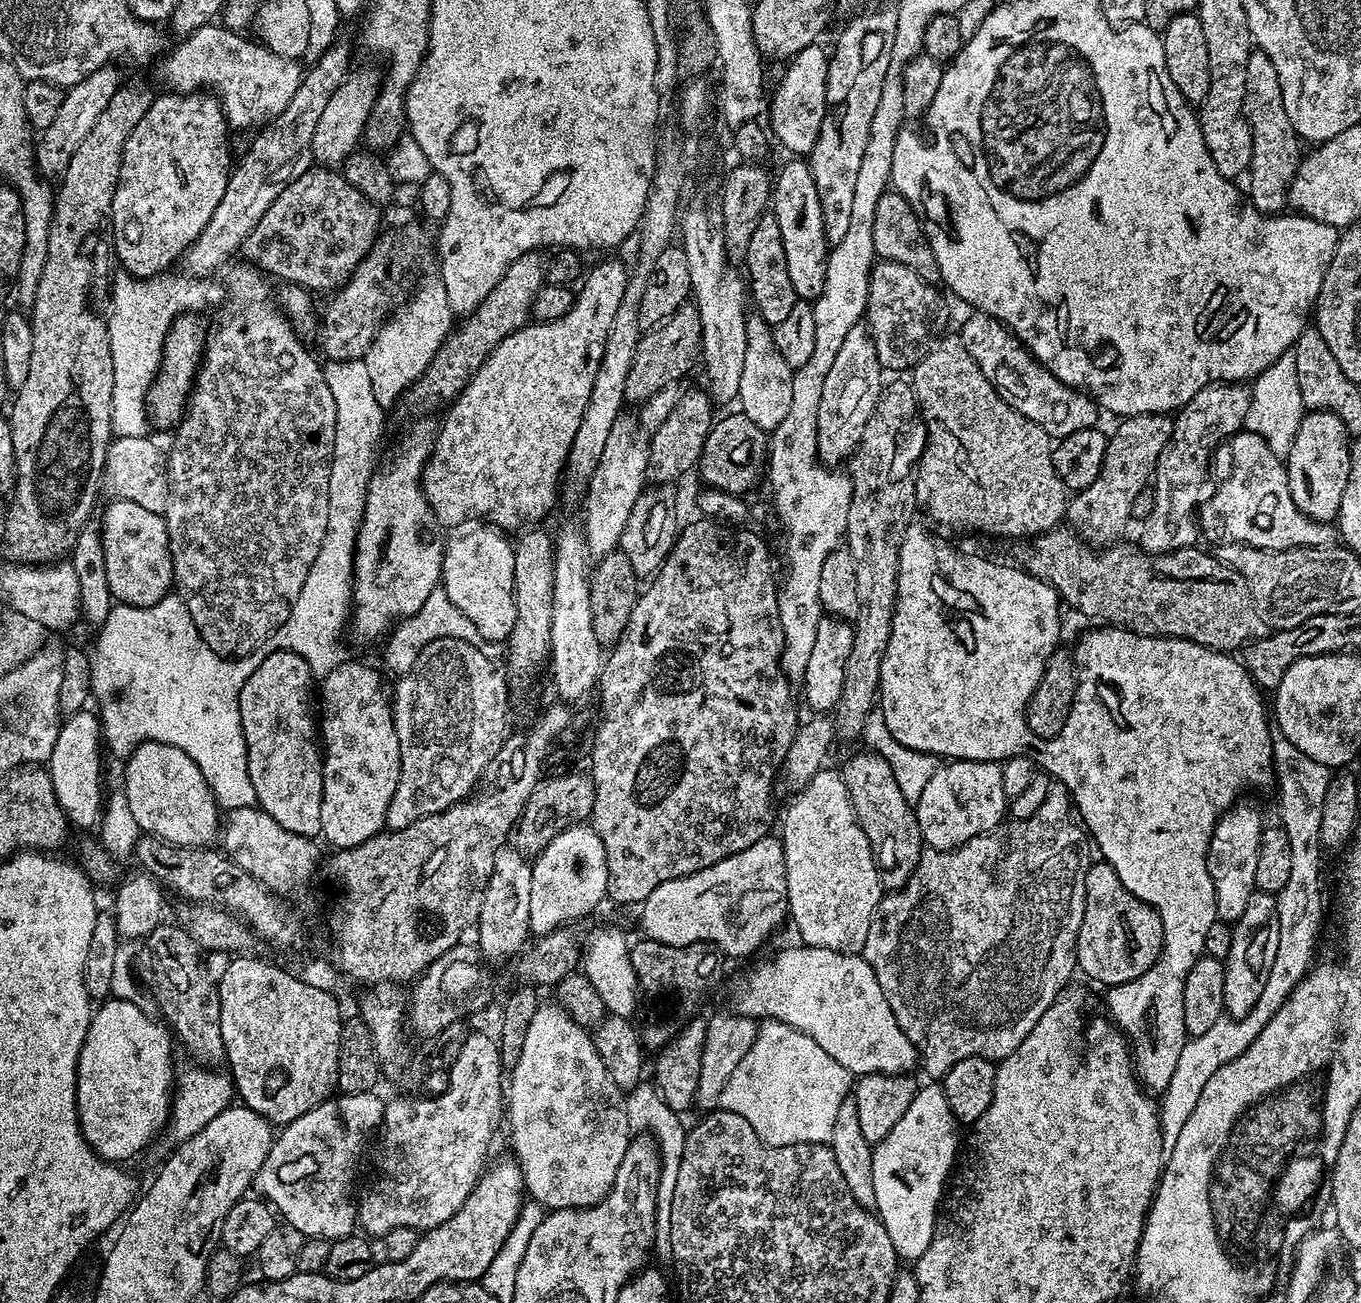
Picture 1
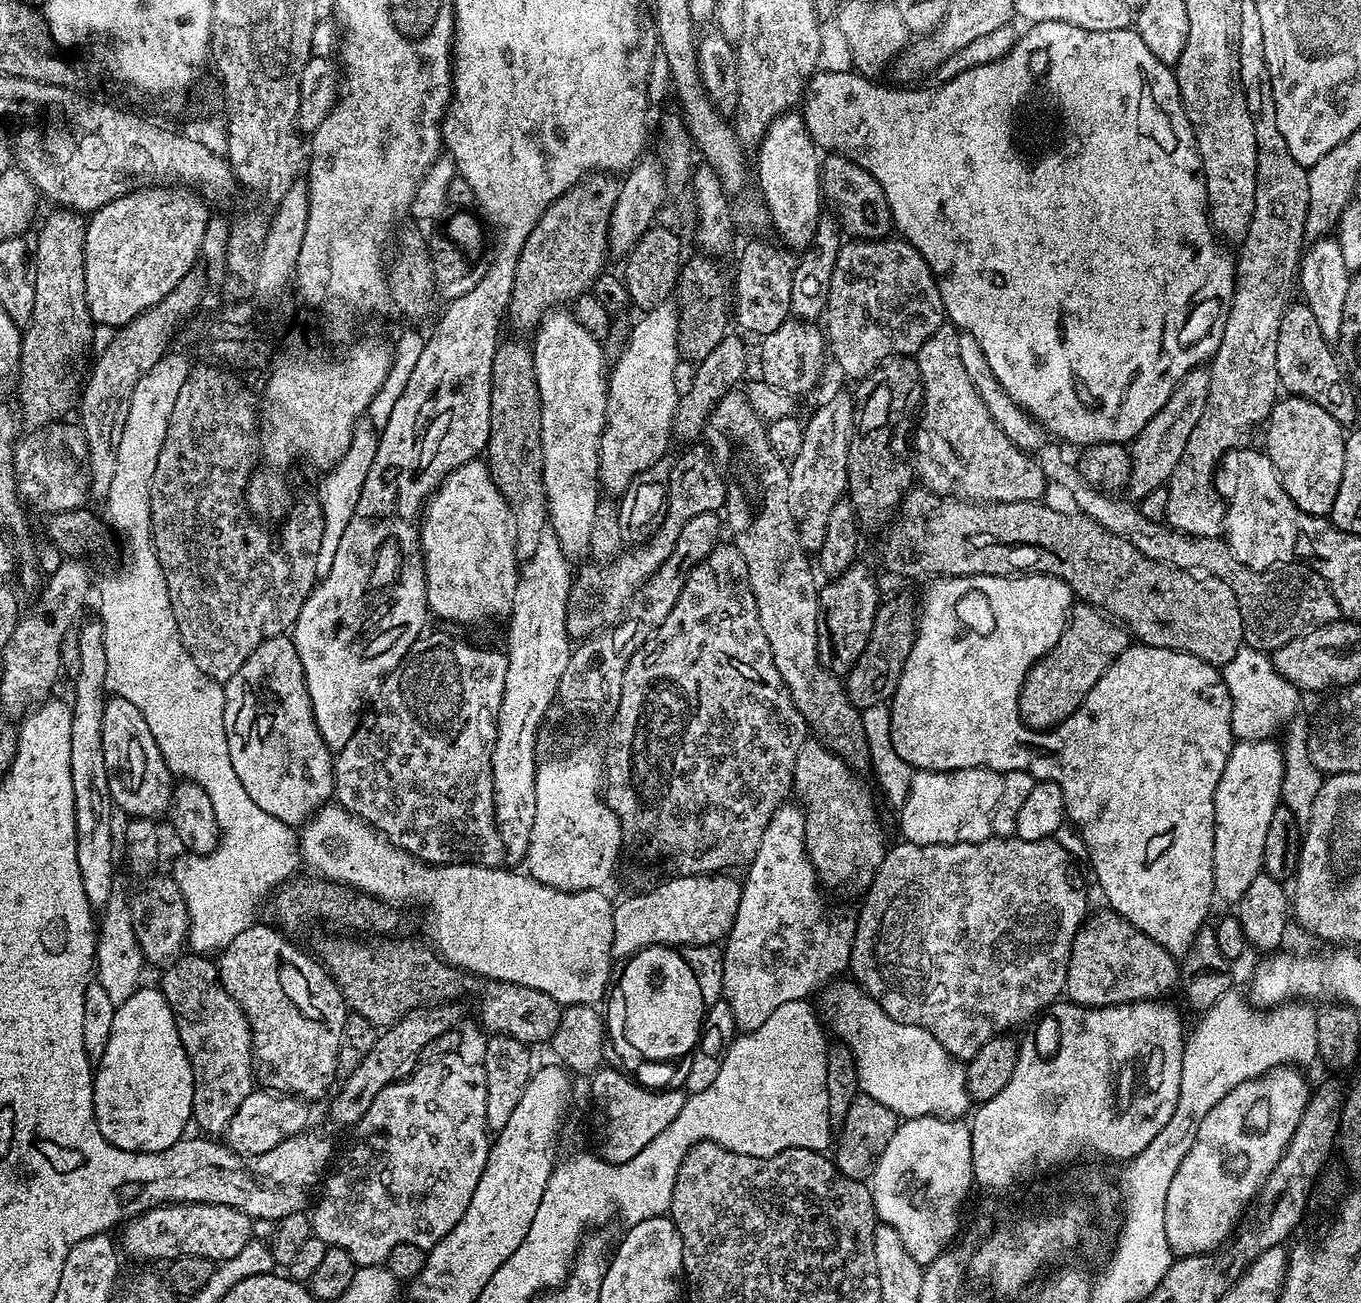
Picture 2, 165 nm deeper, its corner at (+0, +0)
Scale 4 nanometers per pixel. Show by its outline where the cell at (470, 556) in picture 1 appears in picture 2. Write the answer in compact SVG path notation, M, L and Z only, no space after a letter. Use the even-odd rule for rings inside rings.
M474 459L458 466L428 497L418 528L418 548L422 553L428 607L433 617L472 624L475 620L488 620L491 616L504 618L509 615L518 575L514 529L510 523L508 503L496 489L487 463Z

